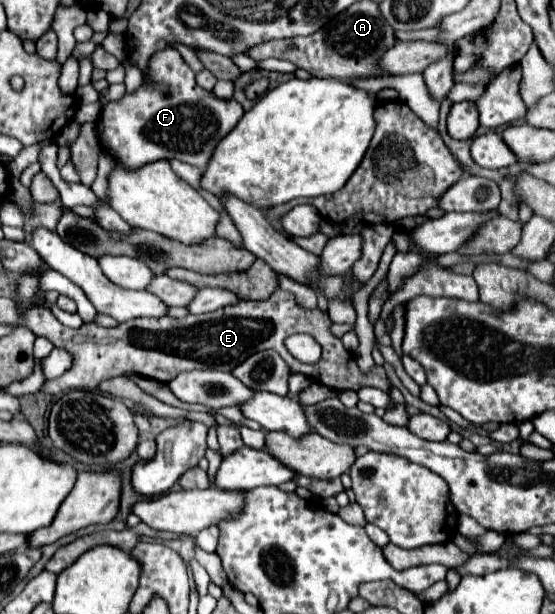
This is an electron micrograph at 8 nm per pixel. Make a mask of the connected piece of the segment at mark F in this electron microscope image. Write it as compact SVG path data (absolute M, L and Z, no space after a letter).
M176 49L158 51L150 59L150 81L136 93L108 103L98 119L98 139L102 147L126 167L138 169L158 159L178 159L204 169L214 147L224 139L244 115L234 99L218 99L194 81L194 71L184 63Z

